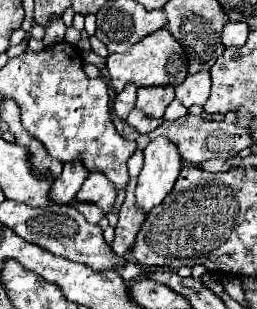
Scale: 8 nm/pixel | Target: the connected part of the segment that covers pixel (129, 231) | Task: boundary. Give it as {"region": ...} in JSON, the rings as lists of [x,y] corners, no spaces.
{"region":[[[130,179],[128,187],[126,187],[126,199],[120,207],[120,217],[114,229],[114,241],[112,241],[112,249],[116,251],[116,255],[126,257],[136,241],[138,229],[142,227],[142,221],[146,219],[140,209],[136,209],[134,205],[134,187],[136,187],[136,179]]]}

